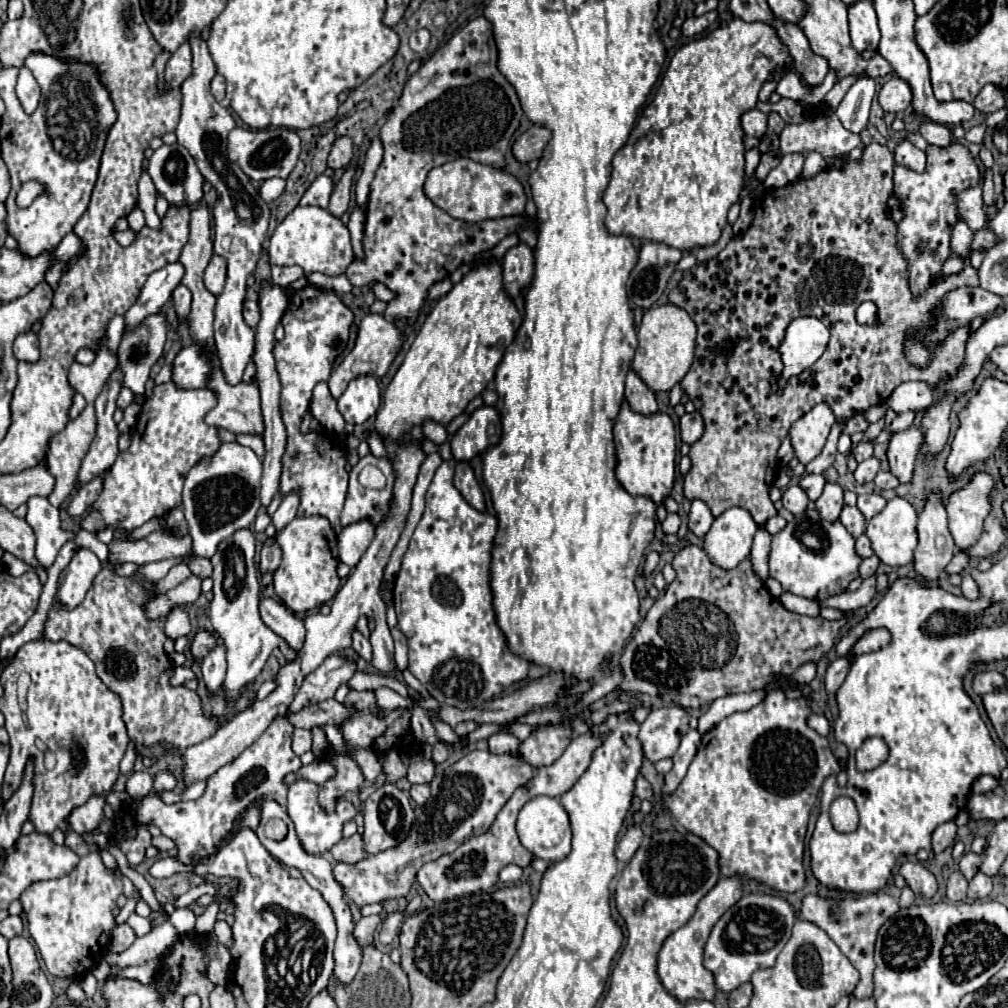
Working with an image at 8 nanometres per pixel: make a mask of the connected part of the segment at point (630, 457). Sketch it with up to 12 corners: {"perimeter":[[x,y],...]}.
{"perimeter":[[622,403],[614,425],[616,479],[662,503],[676,479],[666,413]]}

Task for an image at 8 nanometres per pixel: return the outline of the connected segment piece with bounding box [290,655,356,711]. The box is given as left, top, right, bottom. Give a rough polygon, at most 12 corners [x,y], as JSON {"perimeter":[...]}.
{"perimeter":[[330,655],[308,673],[290,711],[332,699],[356,661]]}

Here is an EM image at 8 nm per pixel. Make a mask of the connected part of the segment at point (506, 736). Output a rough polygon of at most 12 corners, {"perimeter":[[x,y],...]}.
{"perimeter":[[510,733],[488,739],[494,755],[516,755],[520,741]]}

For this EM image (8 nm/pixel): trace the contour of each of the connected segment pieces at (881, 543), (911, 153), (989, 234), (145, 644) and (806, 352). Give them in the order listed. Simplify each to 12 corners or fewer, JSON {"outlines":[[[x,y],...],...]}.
{"outlines":[[[894,497],[870,519],[866,535],[886,565],[912,561],[916,511]],[[910,141],[898,143],[894,161],[914,171],[926,169],[926,153]],[[992,227],[974,233],[970,253],[990,251],[998,243]],[[102,567],[42,635],[80,647],[124,705],[136,755],[222,721],[170,685],[156,593]],[[816,317],[794,319],[778,353],[782,377],[812,367],[830,339]]]}

